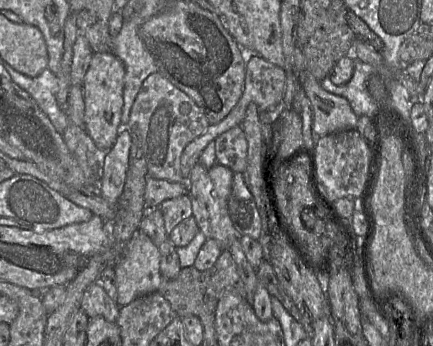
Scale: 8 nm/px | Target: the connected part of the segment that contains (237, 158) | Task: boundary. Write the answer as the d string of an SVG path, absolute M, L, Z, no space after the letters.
M235 126L215 140L216 163L233 173L244 173L247 167L247 140L241 126Z

